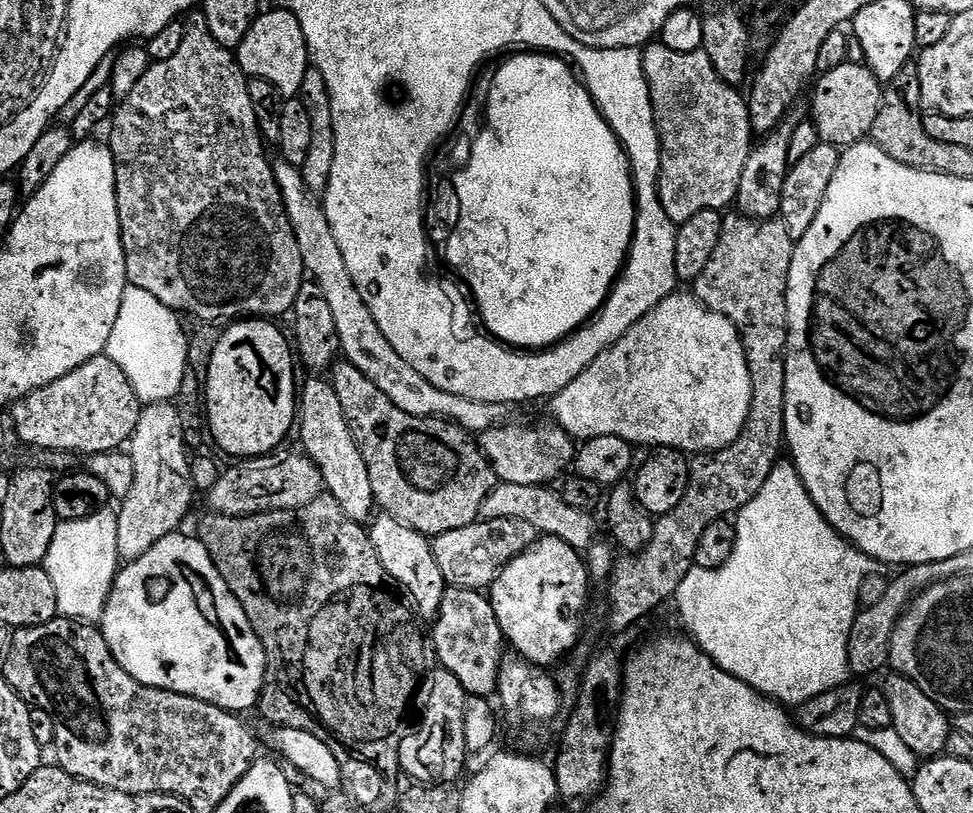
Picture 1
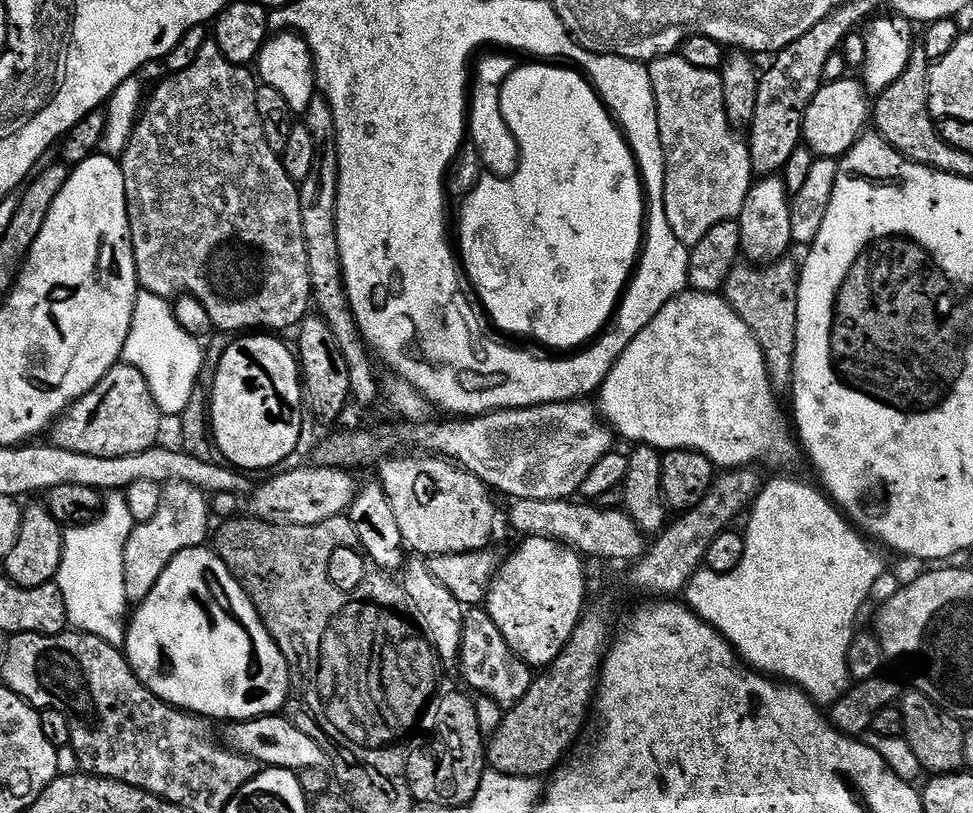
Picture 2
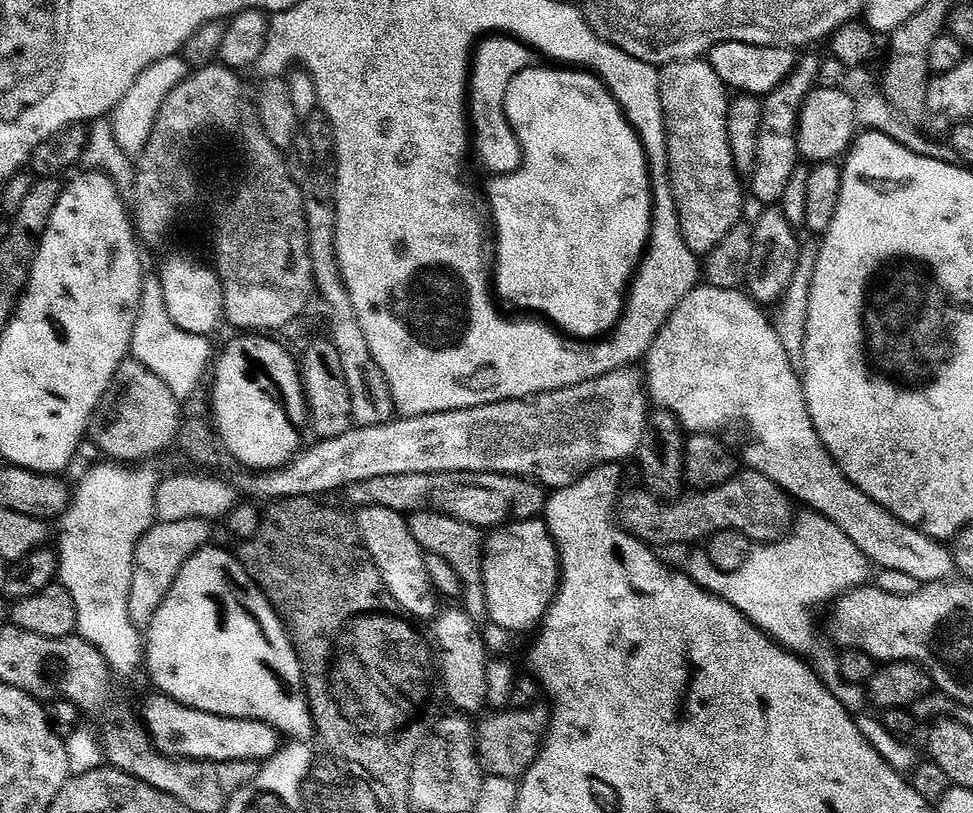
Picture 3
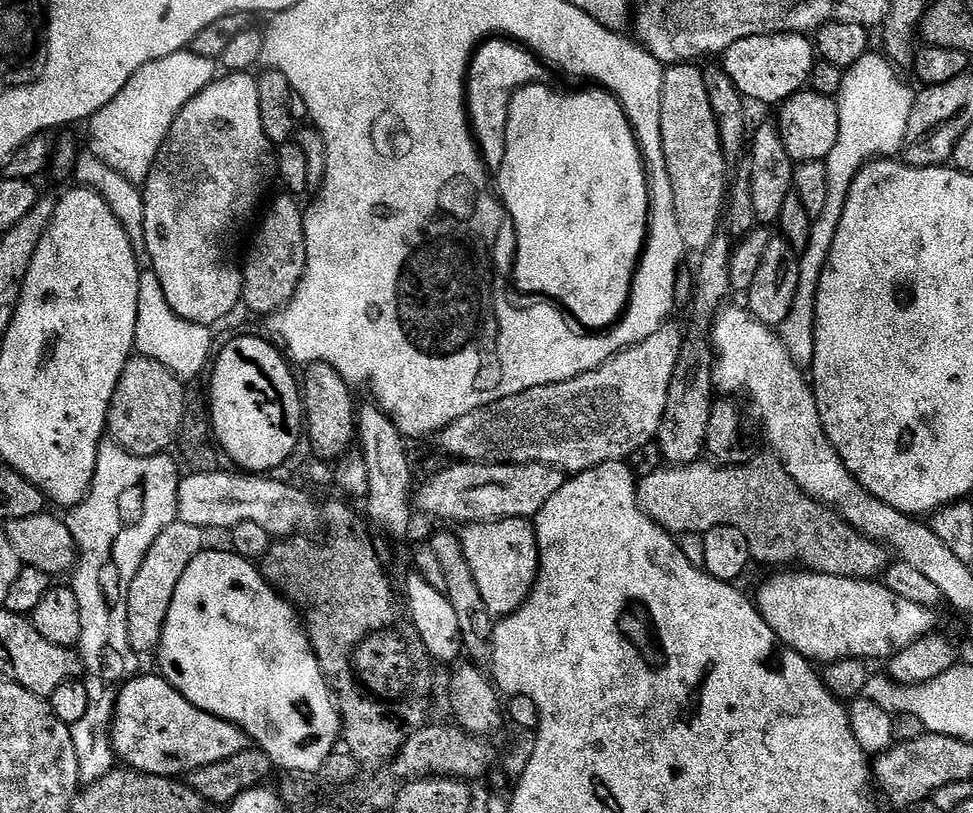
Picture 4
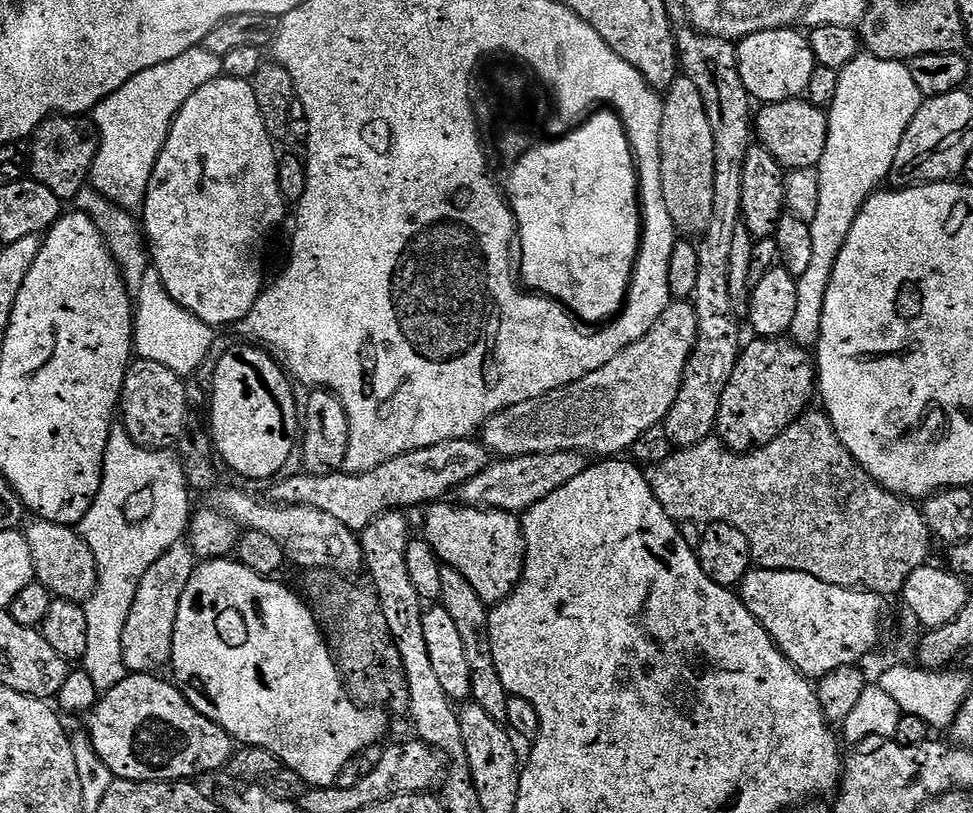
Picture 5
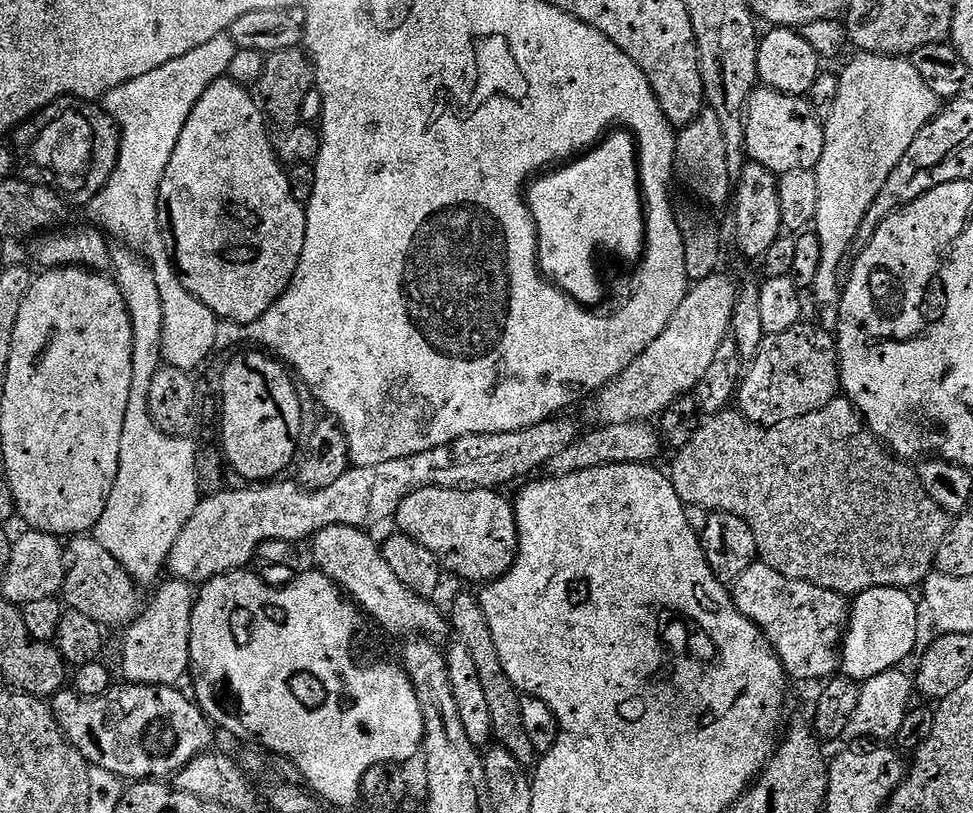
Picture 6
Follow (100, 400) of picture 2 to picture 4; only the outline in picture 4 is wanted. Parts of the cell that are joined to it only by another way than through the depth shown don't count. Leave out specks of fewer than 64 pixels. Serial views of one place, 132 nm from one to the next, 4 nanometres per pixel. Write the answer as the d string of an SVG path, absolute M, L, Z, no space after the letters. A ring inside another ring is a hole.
M133 355L124 367L122 378L114 390L114 398L108 403L106 432L111 443L120 445L127 452L136 452L136 436L149 432L150 435L161 436L166 443L175 445L183 424L184 393L185 385L170 370L150 358Z

